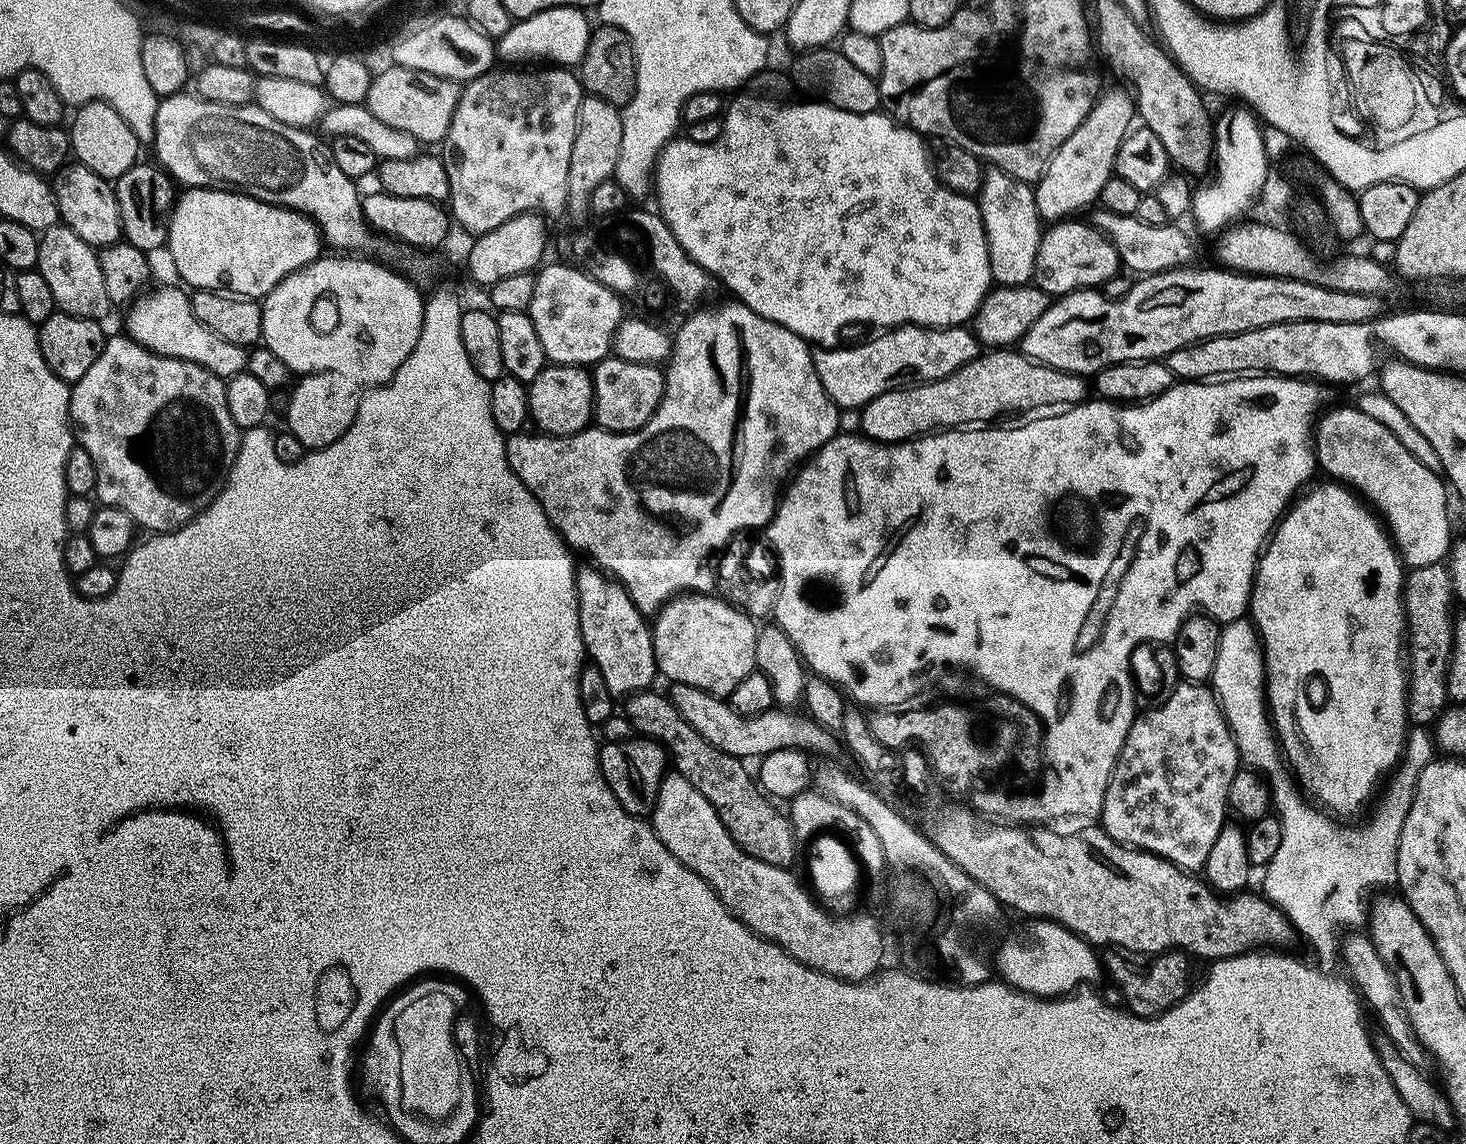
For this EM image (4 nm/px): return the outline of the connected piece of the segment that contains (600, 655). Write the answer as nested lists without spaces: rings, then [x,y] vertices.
[[[595,566],[587,567],[581,567],[576,573],[580,625],[587,659],[602,670],[613,696],[627,698],[638,692],[647,692],[658,680],[653,629],[617,580],[609,578]]]

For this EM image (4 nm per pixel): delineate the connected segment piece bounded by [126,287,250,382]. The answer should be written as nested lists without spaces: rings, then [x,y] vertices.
[[[183,287],[180,288],[164,288],[153,296],[148,294],[135,301],[130,308],[132,314],[128,318],[127,335],[154,354],[197,364],[225,382],[234,376],[245,375],[249,349],[234,346],[234,342],[218,338],[214,330],[206,330],[206,326],[202,326],[194,314],[191,295]]]

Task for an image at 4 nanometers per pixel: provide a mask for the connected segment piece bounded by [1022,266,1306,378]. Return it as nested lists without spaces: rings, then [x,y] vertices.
[[[1189,266],[1187,268],[1173,268],[1171,272],[1163,272],[1157,276],[1145,276],[1136,284],[1121,300],[1111,300],[1105,293],[1100,290],[1085,290],[1082,292],[1071,292],[1069,296],[1061,296],[1046,310],[1046,314],[1042,314],[1042,318],[1038,318],[1038,322],[1034,322],[1034,326],[1023,338],[1022,352],[1029,360],[1036,361],[1037,364],[1045,364],[1048,368],[1057,368],[1063,372],[1073,372],[1076,376],[1085,378],[1095,377],[1097,372],[1101,372],[1103,368],[1109,368],[1115,364],[1134,364],[1137,362],[1160,362],[1170,354],[1174,354],[1174,350],[1182,350],[1190,348],[1193,344],[1198,344],[1202,340],[1213,340],[1219,336],[1237,336],[1243,332],[1253,332],[1254,330],[1262,330],[1270,326],[1278,326],[1279,324],[1295,325],[1296,320],[1300,320],[1304,316],[1304,292],[1306,286],[1302,281],[1280,279],[1270,276],[1254,276],[1245,275],[1234,271],[1221,270],[1216,268],[1196,268],[1197,266]]]

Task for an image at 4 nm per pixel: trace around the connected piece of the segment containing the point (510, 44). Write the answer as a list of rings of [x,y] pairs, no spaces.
[[[551,8],[542,14],[530,17],[529,20],[521,20],[513,23],[511,30],[498,40],[498,56],[505,65],[524,66],[527,60],[540,60],[536,62],[547,62],[552,66],[578,66],[584,60],[588,49],[588,43],[592,37],[593,25],[588,25],[588,20],[579,8]]]

